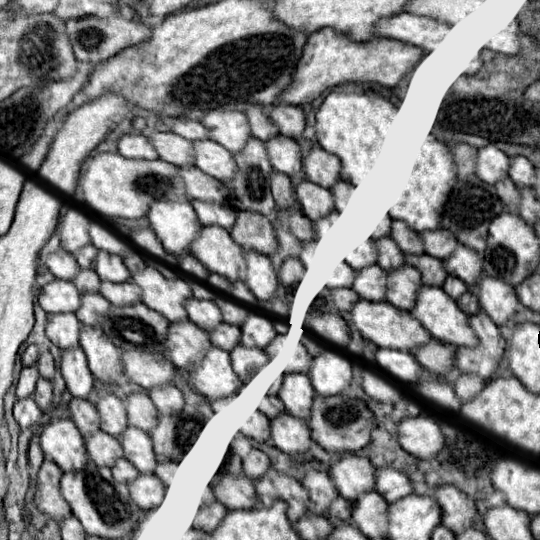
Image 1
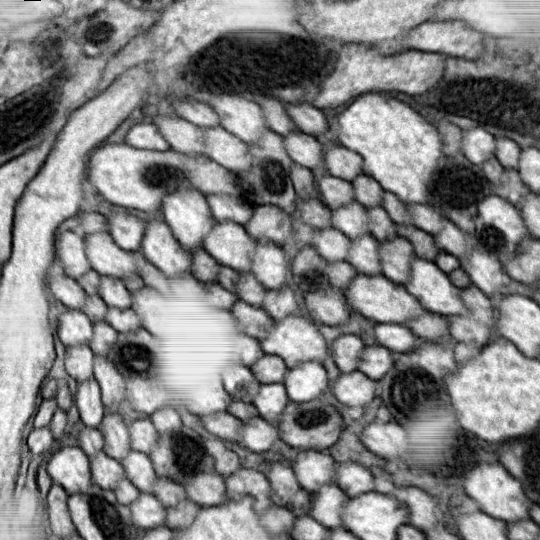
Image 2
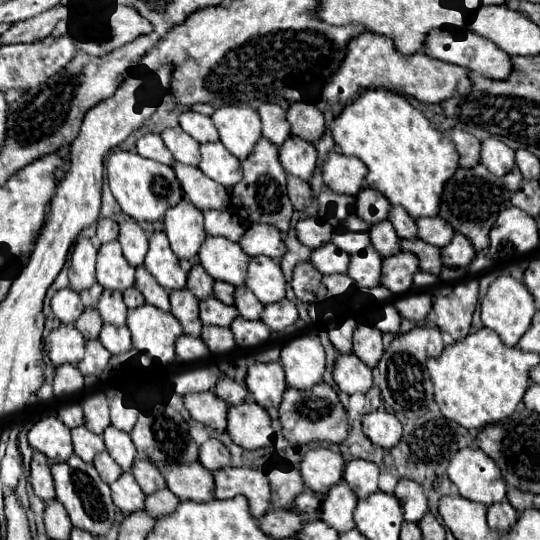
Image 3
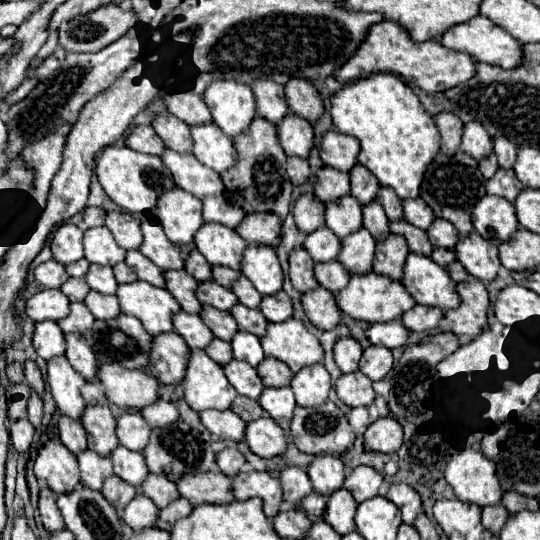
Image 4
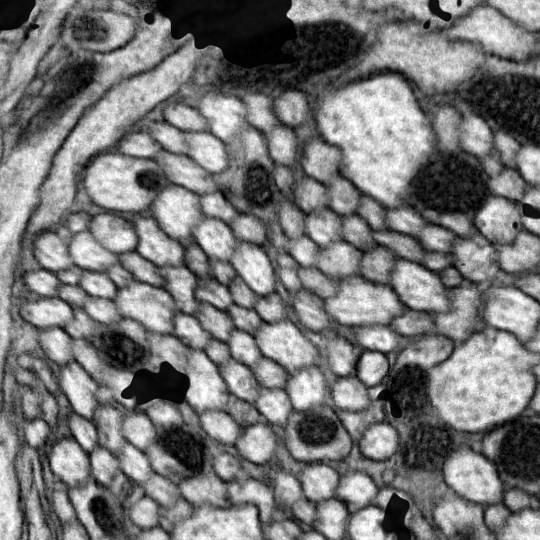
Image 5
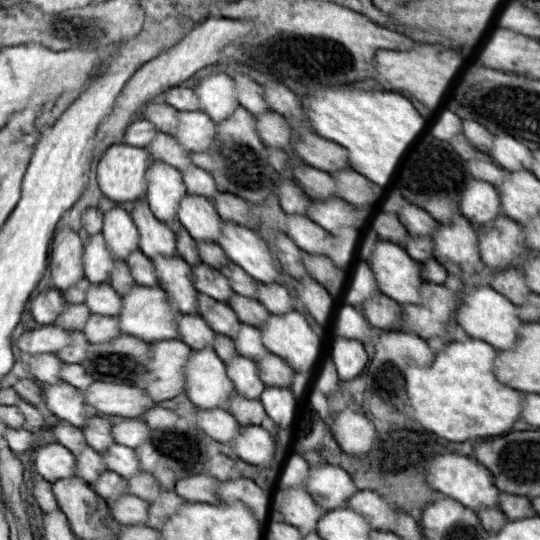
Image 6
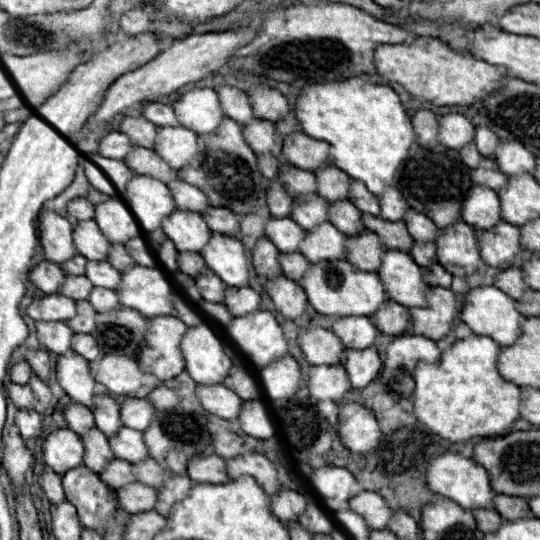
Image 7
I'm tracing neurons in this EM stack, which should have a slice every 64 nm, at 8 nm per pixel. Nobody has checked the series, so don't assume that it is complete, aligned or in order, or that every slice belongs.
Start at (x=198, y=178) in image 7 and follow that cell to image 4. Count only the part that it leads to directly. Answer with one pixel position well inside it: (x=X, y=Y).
(x=260, y=181)

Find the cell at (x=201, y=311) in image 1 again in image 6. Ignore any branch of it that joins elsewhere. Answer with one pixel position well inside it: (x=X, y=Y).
(x=194, y=330)

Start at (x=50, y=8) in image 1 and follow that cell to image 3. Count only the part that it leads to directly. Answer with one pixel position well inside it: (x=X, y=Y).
(x=31, y=3)

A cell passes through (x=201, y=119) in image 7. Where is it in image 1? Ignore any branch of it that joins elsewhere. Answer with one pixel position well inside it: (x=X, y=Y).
(x=234, y=130)

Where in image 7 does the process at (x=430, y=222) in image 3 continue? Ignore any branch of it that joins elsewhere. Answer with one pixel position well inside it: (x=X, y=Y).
(x=393, y=209)

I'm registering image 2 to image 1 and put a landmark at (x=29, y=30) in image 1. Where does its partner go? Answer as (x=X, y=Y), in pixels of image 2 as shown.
(x=40, y=33)

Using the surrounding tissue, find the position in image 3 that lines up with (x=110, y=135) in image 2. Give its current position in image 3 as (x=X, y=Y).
(x=125, y=141)

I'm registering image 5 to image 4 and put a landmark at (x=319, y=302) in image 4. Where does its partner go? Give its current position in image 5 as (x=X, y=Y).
(x=314, y=307)

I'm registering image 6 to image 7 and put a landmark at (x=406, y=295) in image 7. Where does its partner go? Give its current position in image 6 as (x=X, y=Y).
(x=395, y=288)

